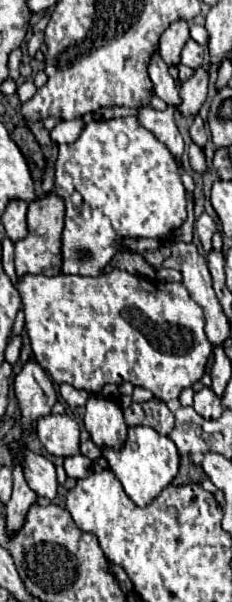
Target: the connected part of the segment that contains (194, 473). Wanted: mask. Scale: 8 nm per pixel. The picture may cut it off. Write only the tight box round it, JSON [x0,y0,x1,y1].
[174,455,206,485]

